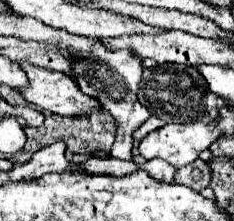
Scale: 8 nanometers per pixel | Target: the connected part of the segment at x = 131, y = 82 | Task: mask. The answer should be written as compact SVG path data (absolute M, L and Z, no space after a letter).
M48 29L48 31L52 33L48 43L76 49L80 53L78 55L80 59L72 71L72 77L76 79L78 87L86 95L96 97L102 103L102 107L114 115L114 119L116 119L116 141L112 145L110 155L116 159L132 159L132 141L134 141L132 133L136 131L136 127L140 127L150 117L150 111L136 97L138 83L142 77L142 59L132 57L130 51L122 51L122 49L120 51L108 51L100 45L98 39L88 39L88 37L78 37L78 35L64 37L66 33L60 33L62 35L60 37L52 29Z

